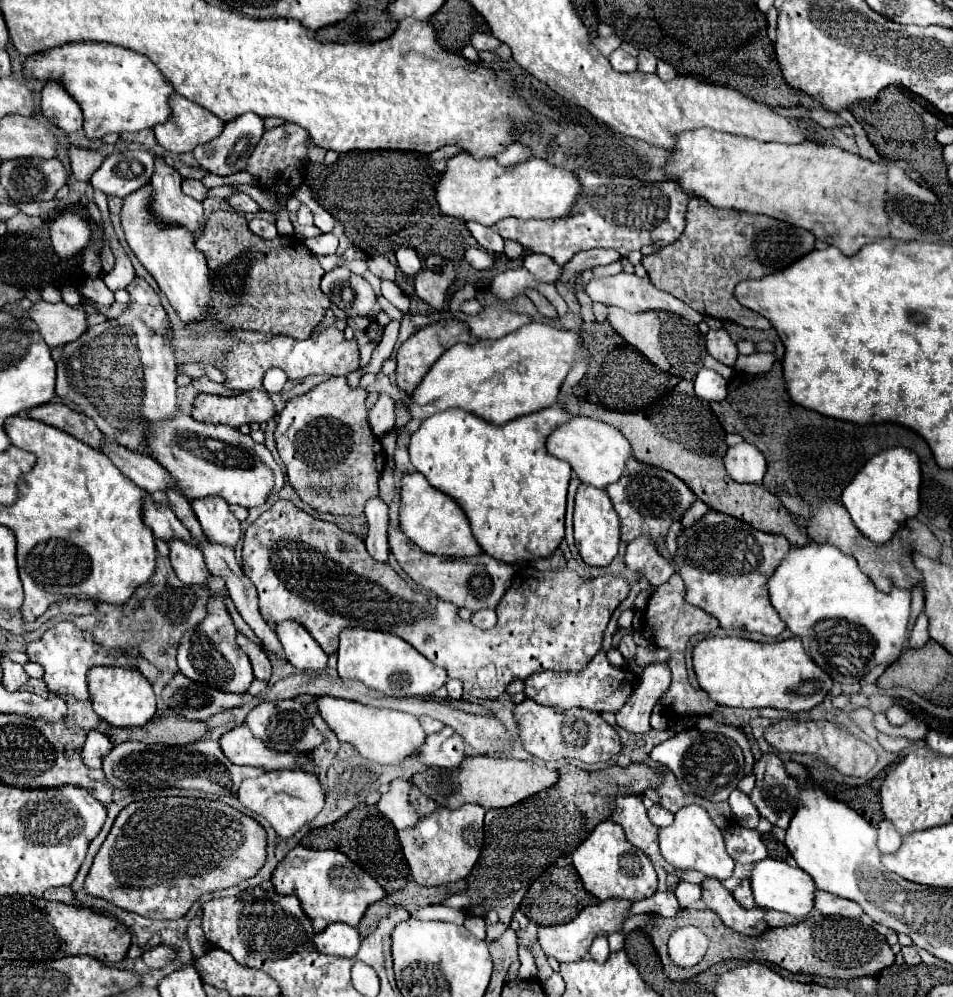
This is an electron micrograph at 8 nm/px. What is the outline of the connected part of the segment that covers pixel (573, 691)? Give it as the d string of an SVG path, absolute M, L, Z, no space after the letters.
M599 651L591 663L579 673L561 673L561 671L543 671L525 679L525 695L541 705L571 709L583 707L595 713L617 713L637 689L637 675L631 669L613 667L605 651Z

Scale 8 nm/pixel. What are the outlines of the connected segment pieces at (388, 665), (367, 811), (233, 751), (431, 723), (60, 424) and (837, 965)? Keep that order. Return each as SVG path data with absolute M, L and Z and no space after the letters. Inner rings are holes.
M361 627L341 631L337 651L337 672L341 679L361 681L369 689L399 699L433 695L447 681L447 673L443 667L433 665L429 659L425 659L399 637L381 631L367 631Z
M367 803L357 805L351 813L347 813L333 825L309 831L301 839L301 845L309 849L337 849L345 853L351 861L363 867L387 893L393 893L411 881L409 865L401 853L401 843L397 831L393 829L393 823L387 817L381 817L381 813Z
M247 725L233 727L231 731L223 733L219 739L219 745L225 753L225 757L235 765L249 765L249 767L261 767L265 771L275 769L291 769L291 771L307 771L317 777L317 765L313 757L299 755L299 753L281 753L275 749L269 749L259 737L251 733Z
M429 715L419 717L419 721L421 721L421 727L425 729L425 733L427 733L427 735L437 733L437 731L441 731L441 729L445 727L445 725L441 725L441 721L439 721L439 719L433 719L433 717L429 717Z
M45 403L45 405L33 407L29 411L29 417L61 429L61 431L73 435L75 439L91 445L93 449L101 449L105 445L105 435L99 431L95 421L85 417L85 413L71 411L63 403Z
M679 909L675 917L661 917L661 915L651 915L647 919L645 927L641 927L645 935L651 937L661 963L663 963L663 973L673 979L673 981L687 981L693 979L695 975L703 973L711 965L725 961L725 959L741 959L741 961L763 961L763 963L775 963L791 973L811 973L811 975L823 975L823 977L837 977L837 979L855 979L855 977L865 977L865 975L875 975L877 971L893 965L895 953L887 945L885 937L873 933L873 929L863 929L859 921L855 919L843 919L843 917L809 917L803 923L795 925L785 925L785 927L771 927L769 931L749 937L735 933L729 929L717 913L711 909ZM685 925L695 925L699 927L707 937L709 937L709 951L703 957L703 963L681 969L675 967L667 955L667 939L677 927Z

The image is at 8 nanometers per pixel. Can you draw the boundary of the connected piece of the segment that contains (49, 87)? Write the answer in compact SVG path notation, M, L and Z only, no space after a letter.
M49 81L43 87L43 97L41 97L41 107L43 113L65 133L77 131L83 127L83 113L79 103L67 93L61 81Z

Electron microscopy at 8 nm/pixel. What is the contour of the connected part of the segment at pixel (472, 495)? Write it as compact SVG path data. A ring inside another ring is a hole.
M555 403L543 411L511 419L505 425L495 425L455 407L435 413L419 425L419 429L411 435L409 457L413 467L423 473L433 487L451 495L463 507L475 539L487 555L497 561L531 561L549 557L565 535L563 521L571 465L547 453L545 441L559 425L565 425L573 417L575 415L565 411L563 403Z

